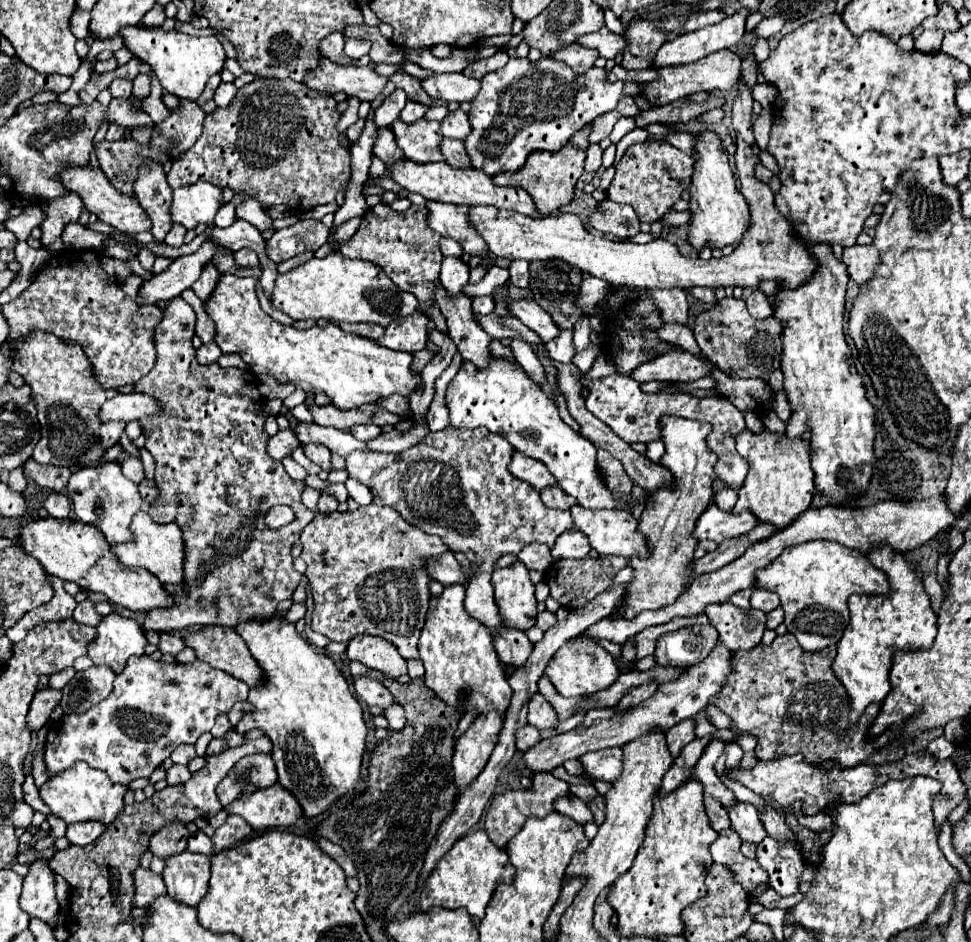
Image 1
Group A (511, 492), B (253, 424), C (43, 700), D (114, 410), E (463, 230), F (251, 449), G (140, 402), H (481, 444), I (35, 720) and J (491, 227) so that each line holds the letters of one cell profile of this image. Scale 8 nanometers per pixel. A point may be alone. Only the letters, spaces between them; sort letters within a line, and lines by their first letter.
A H
B F
C I
D G
E
J

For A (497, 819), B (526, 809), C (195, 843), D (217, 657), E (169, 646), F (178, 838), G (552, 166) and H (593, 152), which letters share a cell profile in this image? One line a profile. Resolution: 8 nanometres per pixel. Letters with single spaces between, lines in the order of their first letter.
A B
C
D
E
F
G
H

